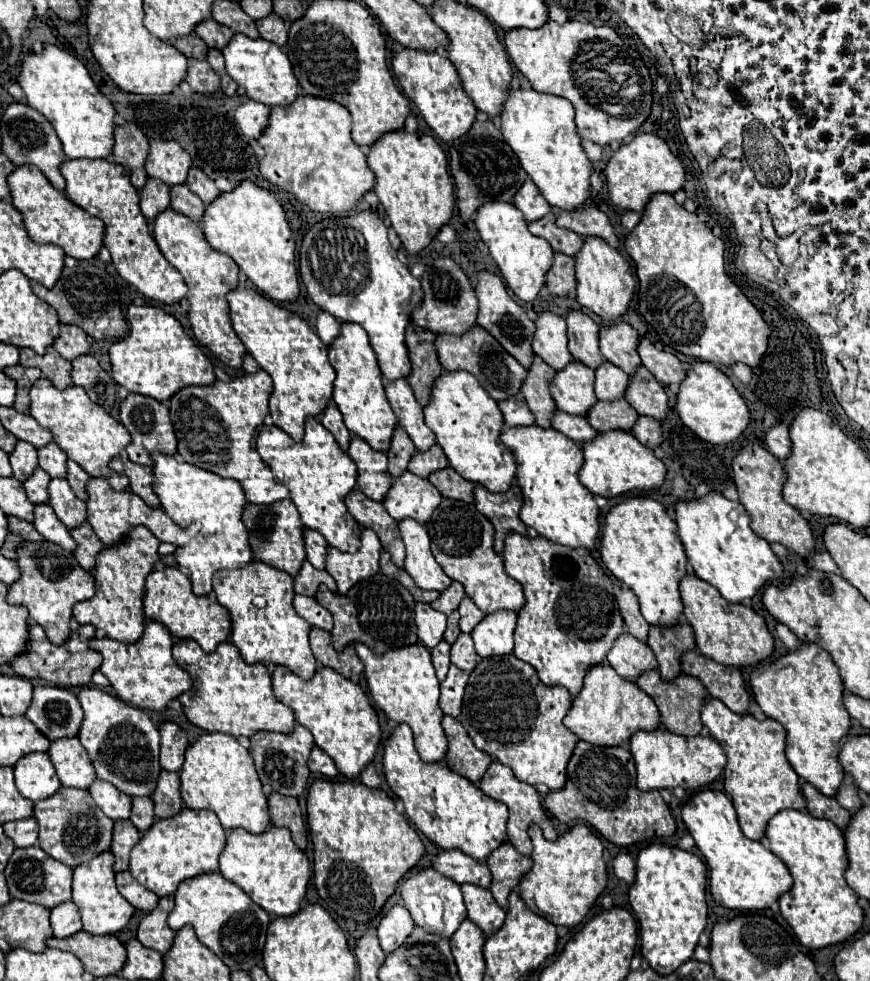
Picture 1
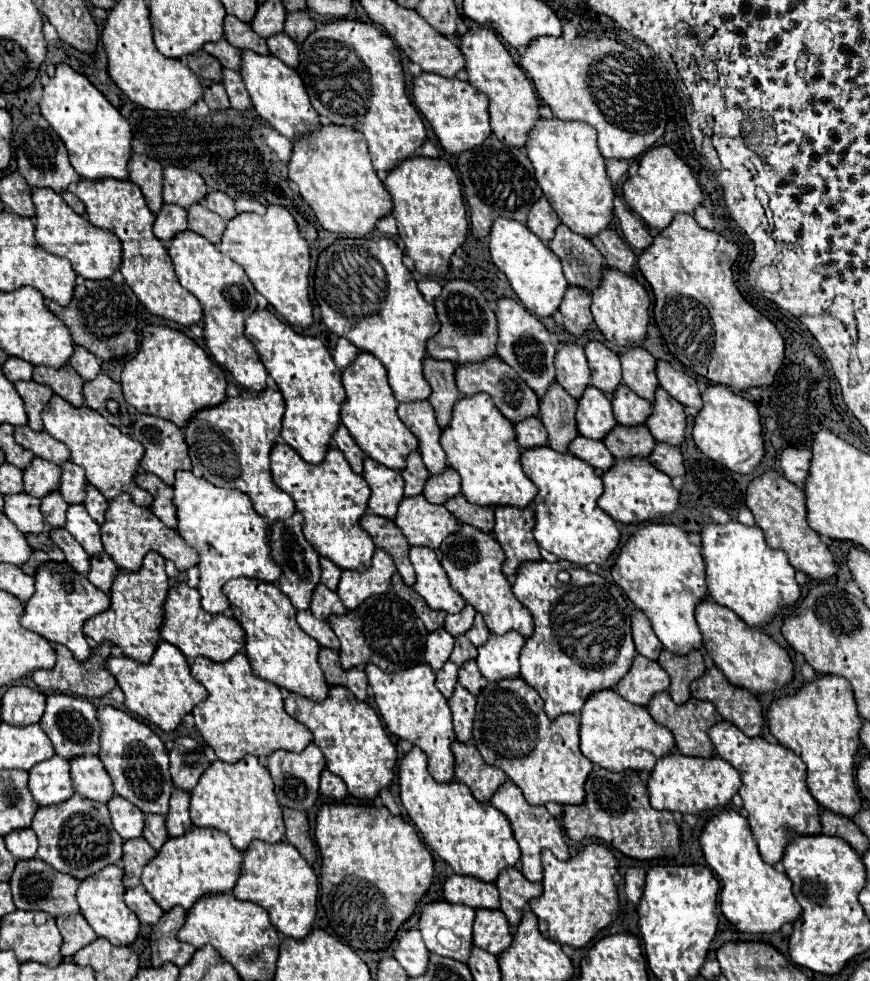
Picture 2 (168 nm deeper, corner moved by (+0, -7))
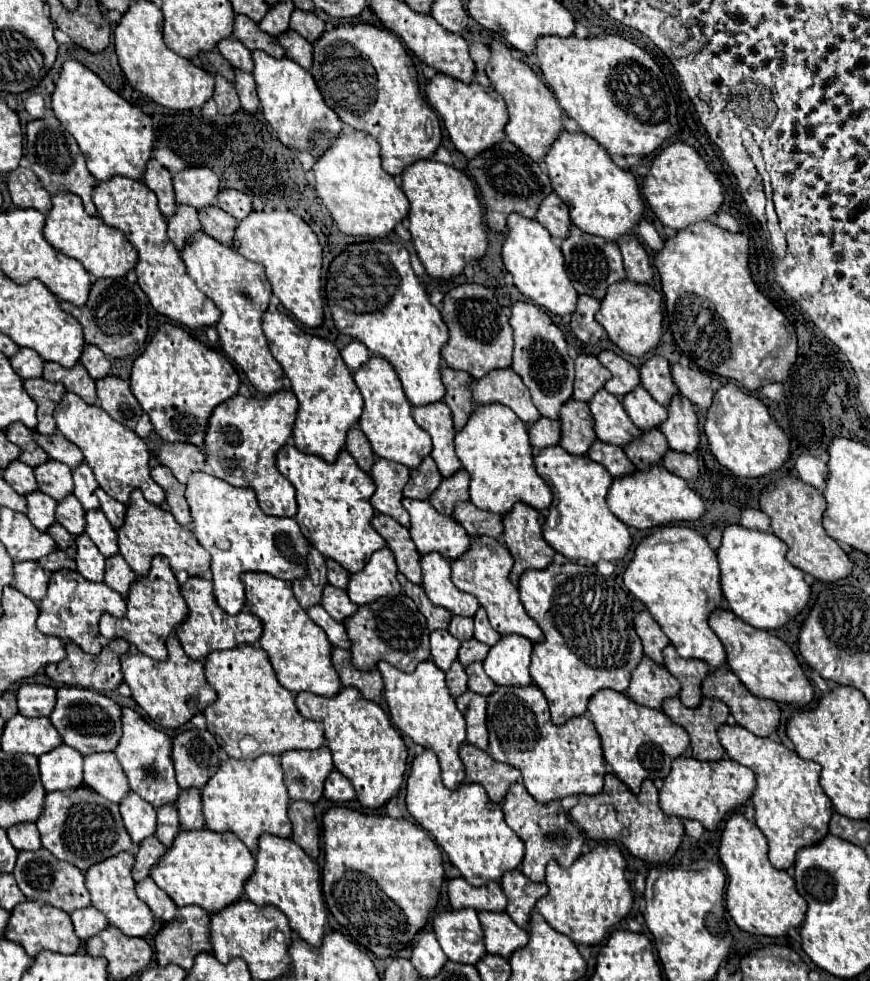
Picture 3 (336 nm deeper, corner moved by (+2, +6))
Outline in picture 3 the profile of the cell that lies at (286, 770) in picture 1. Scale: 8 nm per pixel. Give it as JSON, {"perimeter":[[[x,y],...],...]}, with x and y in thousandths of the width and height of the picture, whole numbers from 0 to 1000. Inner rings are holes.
{"perimeter":[[[371,759],[369,764],[362,764],[362,766],[328,766],[328,768],[323,768],[323,782],[328,786],[328,802],[332,806],[332,812],[362,819],[371,810],[371,798],[374,798],[378,786],[383,786],[380,766],[376,759]]]}

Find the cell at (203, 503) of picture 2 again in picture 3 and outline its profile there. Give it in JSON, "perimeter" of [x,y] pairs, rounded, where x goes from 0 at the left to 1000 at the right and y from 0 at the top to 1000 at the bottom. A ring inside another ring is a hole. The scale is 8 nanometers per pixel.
{"perimeter":[[[222,480],[217,484],[217,490],[213,494],[213,509],[220,519],[220,543],[224,549],[240,562],[243,566],[243,584],[245,584],[245,607],[249,611],[249,617],[254,617],[263,627],[272,627],[282,617],[282,604],[279,594],[275,586],[279,582],[305,582],[318,590],[337,592],[341,588],[351,586],[351,562],[353,562],[353,549],[346,545],[346,539],[339,529],[334,527],[316,527],[305,525],[293,509],[293,503],[289,498],[268,496],[245,484],[238,484],[233,480]]]}

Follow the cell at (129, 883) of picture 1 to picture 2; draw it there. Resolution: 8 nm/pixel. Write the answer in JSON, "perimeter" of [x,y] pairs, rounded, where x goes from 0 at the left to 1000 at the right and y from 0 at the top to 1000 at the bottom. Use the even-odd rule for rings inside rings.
{"perimeter":[[[162,901],[157,905],[146,907],[144,922],[160,934],[164,942],[171,942],[171,944],[180,942],[183,936],[187,934],[187,928],[183,926],[183,922],[178,922],[178,917],[169,911],[169,907]]]}

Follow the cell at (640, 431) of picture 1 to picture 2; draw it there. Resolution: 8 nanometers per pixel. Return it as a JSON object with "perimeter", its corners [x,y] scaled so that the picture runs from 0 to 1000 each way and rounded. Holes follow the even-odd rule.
{"perimeter":[[[755,451],[751,463],[744,467],[755,479],[764,481],[767,485],[776,487],[776,485],[785,485],[787,475],[785,475],[785,465],[780,461],[780,457],[774,457],[769,453],[760,453]]]}

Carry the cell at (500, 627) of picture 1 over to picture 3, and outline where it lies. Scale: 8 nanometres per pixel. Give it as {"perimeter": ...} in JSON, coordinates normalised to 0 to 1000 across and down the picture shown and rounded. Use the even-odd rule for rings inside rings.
{"perimeter":[[[578,647],[555,674],[557,686],[571,698],[608,698],[610,657],[601,647]]]}

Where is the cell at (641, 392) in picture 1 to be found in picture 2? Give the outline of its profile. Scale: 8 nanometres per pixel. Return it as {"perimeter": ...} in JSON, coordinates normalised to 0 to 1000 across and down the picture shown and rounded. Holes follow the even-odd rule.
{"perimeter":[[[762,396],[755,398],[751,410],[751,422],[744,426],[744,436],[748,438],[755,451],[783,455],[783,451],[787,449],[790,426],[785,414],[774,404],[769,404]]]}

